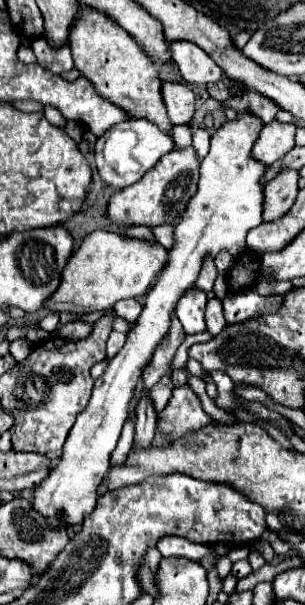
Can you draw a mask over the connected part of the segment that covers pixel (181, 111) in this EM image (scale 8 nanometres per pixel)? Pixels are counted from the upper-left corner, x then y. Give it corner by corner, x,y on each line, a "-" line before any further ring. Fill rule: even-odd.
162,82
162,100
172,124
188,124
194,114
194,94
186,84

